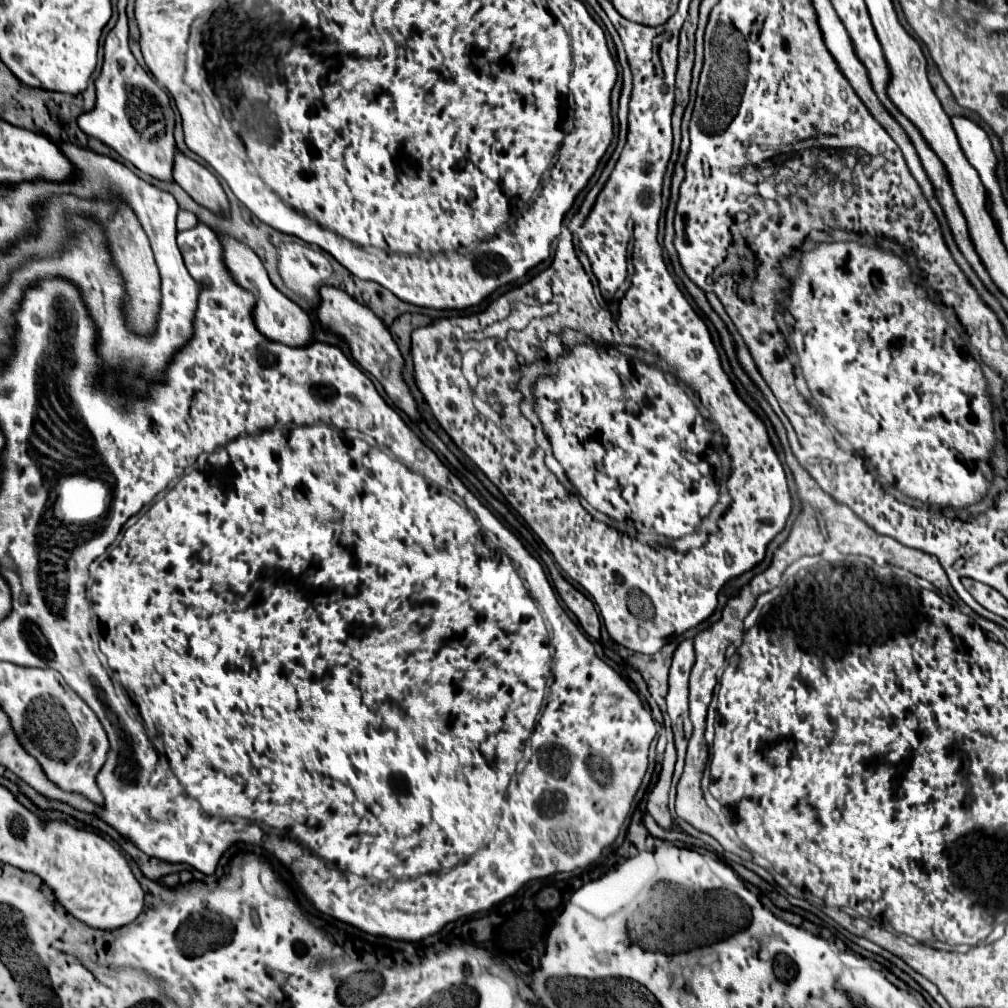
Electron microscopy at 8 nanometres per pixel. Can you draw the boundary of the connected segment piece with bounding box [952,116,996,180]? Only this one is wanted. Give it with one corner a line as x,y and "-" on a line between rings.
952,118
952,128
960,142
960,148
966,160
976,168
980,180
994,180
996,178
996,156
992,152
990,140
986,132
968,118

